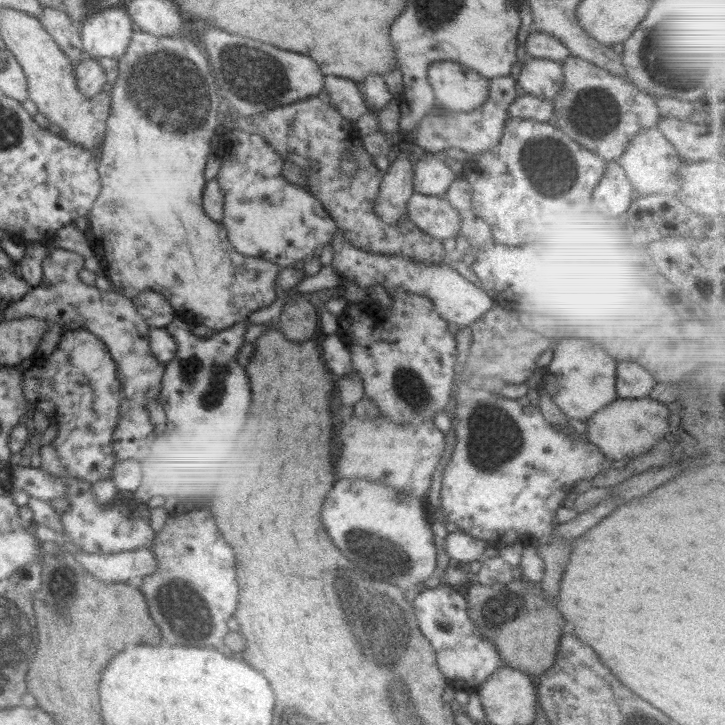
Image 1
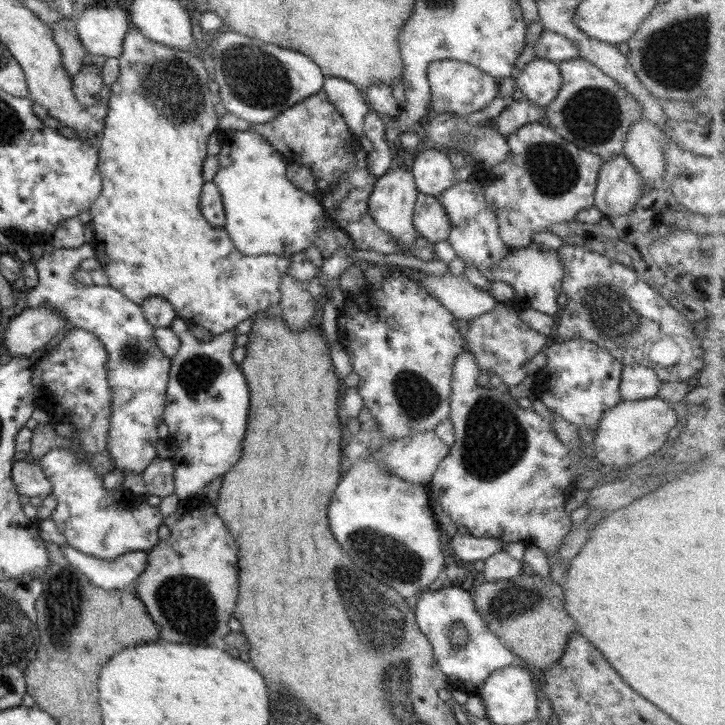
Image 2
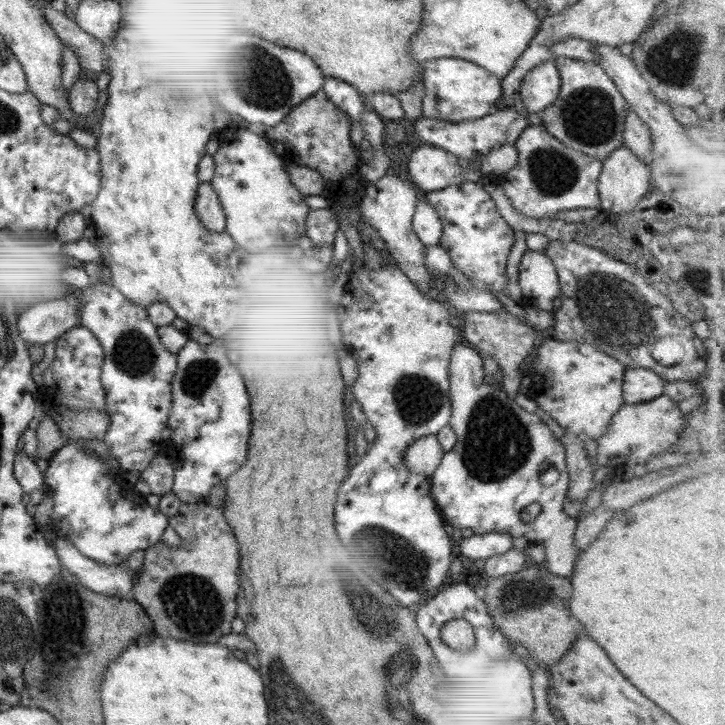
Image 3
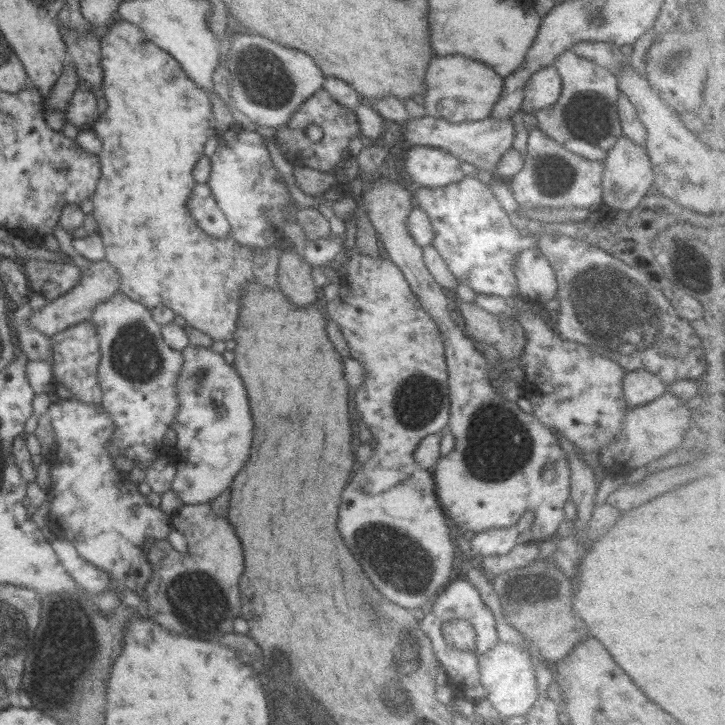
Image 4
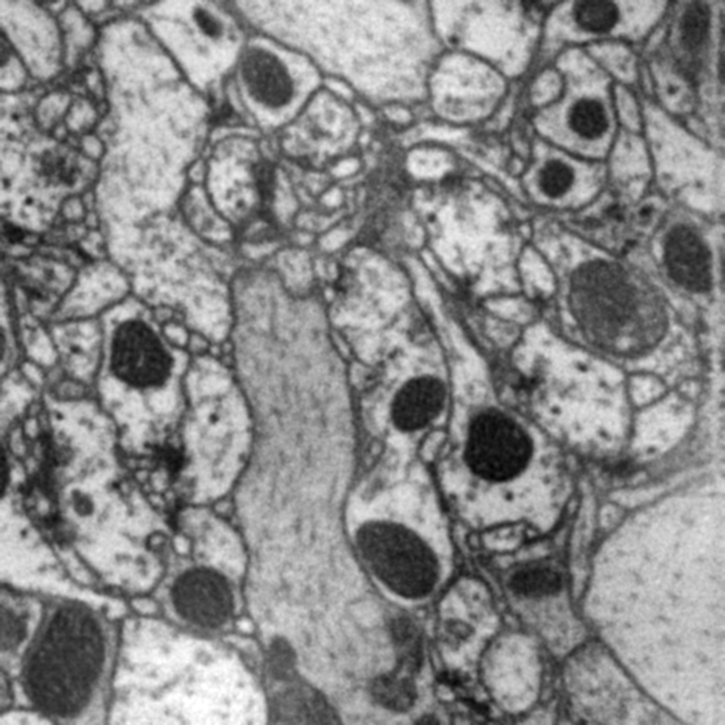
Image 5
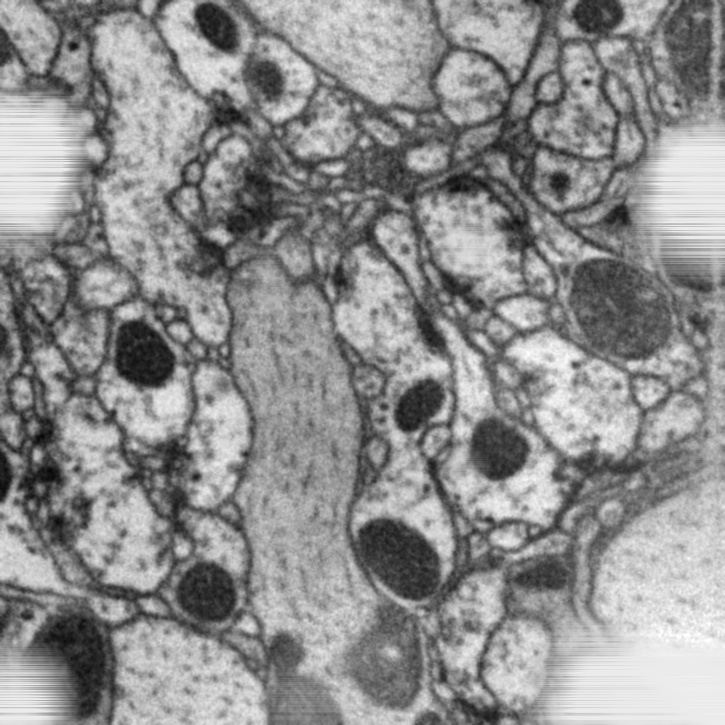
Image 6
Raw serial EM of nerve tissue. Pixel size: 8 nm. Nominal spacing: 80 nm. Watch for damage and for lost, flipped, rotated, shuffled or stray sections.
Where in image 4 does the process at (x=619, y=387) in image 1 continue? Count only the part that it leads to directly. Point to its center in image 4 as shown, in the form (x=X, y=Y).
(x=641, y=387)

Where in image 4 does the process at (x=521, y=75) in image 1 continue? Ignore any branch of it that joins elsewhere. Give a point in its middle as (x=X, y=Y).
(x=545, y=87)

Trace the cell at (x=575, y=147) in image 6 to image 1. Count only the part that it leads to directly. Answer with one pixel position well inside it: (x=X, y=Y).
(x=600, y=112)

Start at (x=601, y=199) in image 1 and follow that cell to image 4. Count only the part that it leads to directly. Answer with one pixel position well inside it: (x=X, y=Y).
(x=627, y=178)

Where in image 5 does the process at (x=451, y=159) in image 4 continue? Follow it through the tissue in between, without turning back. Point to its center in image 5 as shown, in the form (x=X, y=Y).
(x=428, y=164)

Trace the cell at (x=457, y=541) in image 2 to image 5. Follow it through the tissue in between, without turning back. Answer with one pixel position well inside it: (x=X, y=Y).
(x=506, y=539)

